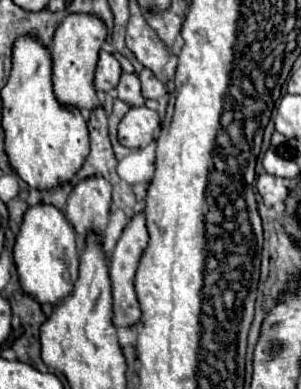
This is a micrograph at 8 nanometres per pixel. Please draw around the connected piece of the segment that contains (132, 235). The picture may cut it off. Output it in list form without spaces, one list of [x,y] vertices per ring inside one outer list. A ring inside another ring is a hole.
[[[136,213],[128,227],[124,229],[120,241],[114,247],[112,259],[110,259],[110,281],[112,281],[112,299],[114,299],[114,325],[116,327],[134,327],[140,323],[142,319],[142,309],[140,303],[136,299],[136,291],[134,291],[134,273],[140,261],[142,251],[148,245],[148,233],[146,233],[146,225],[144,225],[144,213]]]

